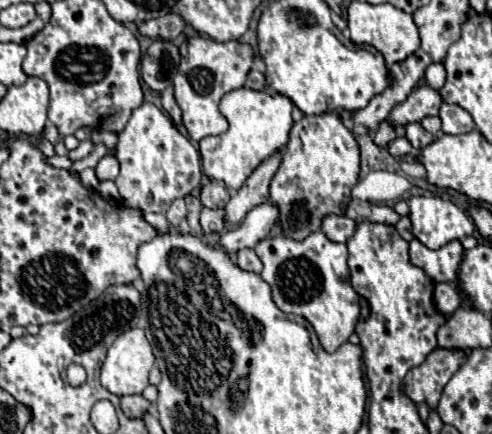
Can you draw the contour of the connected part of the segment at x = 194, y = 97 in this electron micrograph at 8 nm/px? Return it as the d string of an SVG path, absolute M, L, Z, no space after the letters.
M194 36L180 46L182 62L174 78L174 96L182 110L182 122L192 140L200 142L206 136L224 134L228 130L228 120L220 114L218 106L224 94L242 88L246 74L252 66L252 48L248 44L232 42L214 42L210 38Z

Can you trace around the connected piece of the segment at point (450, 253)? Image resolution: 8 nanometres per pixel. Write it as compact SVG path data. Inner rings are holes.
M420 240L410 242L410 262L422 268L434 282L456 282L464 248L458 240L442 246L440 250L426 248Z

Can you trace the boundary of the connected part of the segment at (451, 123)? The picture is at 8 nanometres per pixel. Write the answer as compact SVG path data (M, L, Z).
M442 104L440 108L442 118L442 132L446 134L464 134L476 128L470 112L464 112L458 104Z

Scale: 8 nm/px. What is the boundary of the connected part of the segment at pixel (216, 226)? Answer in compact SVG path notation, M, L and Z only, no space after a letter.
M202 208L202 216L200 216L200 224L204 228L204 234L214 234L214 232L222 232L224 230L224 210L222 208Z

